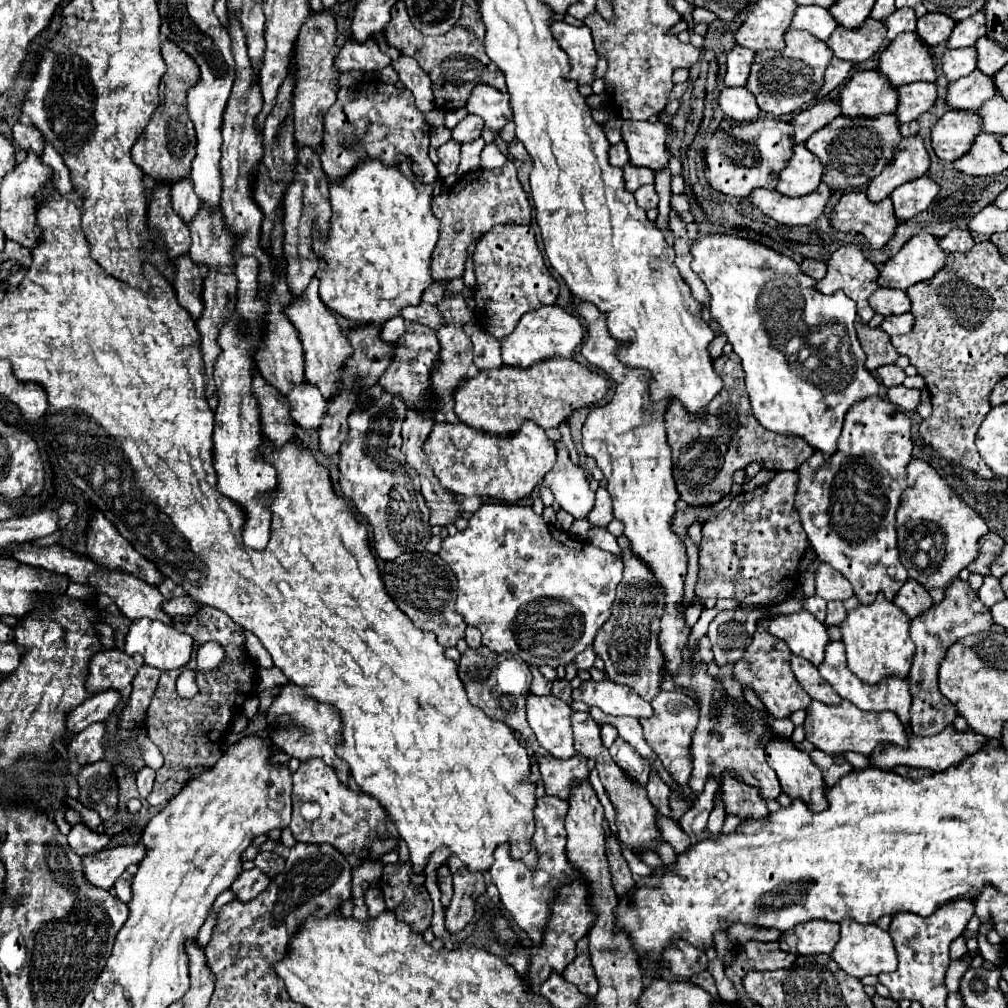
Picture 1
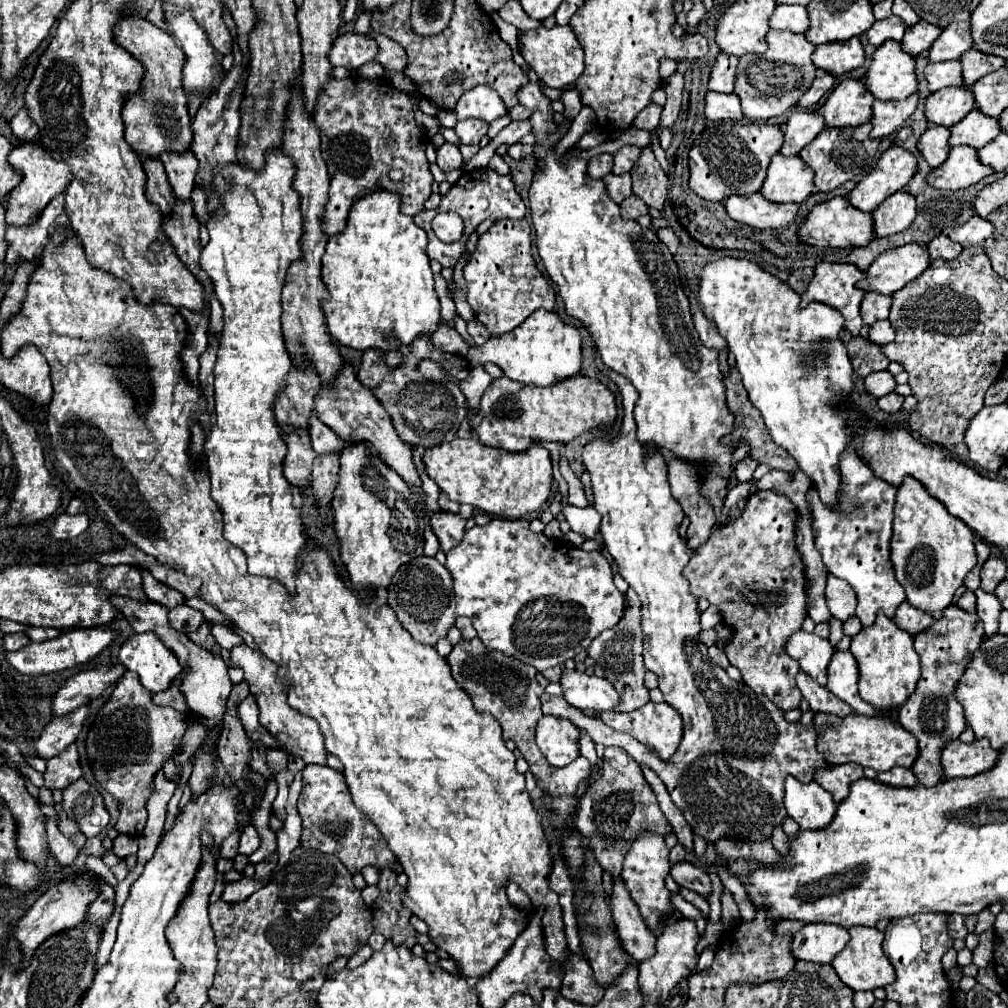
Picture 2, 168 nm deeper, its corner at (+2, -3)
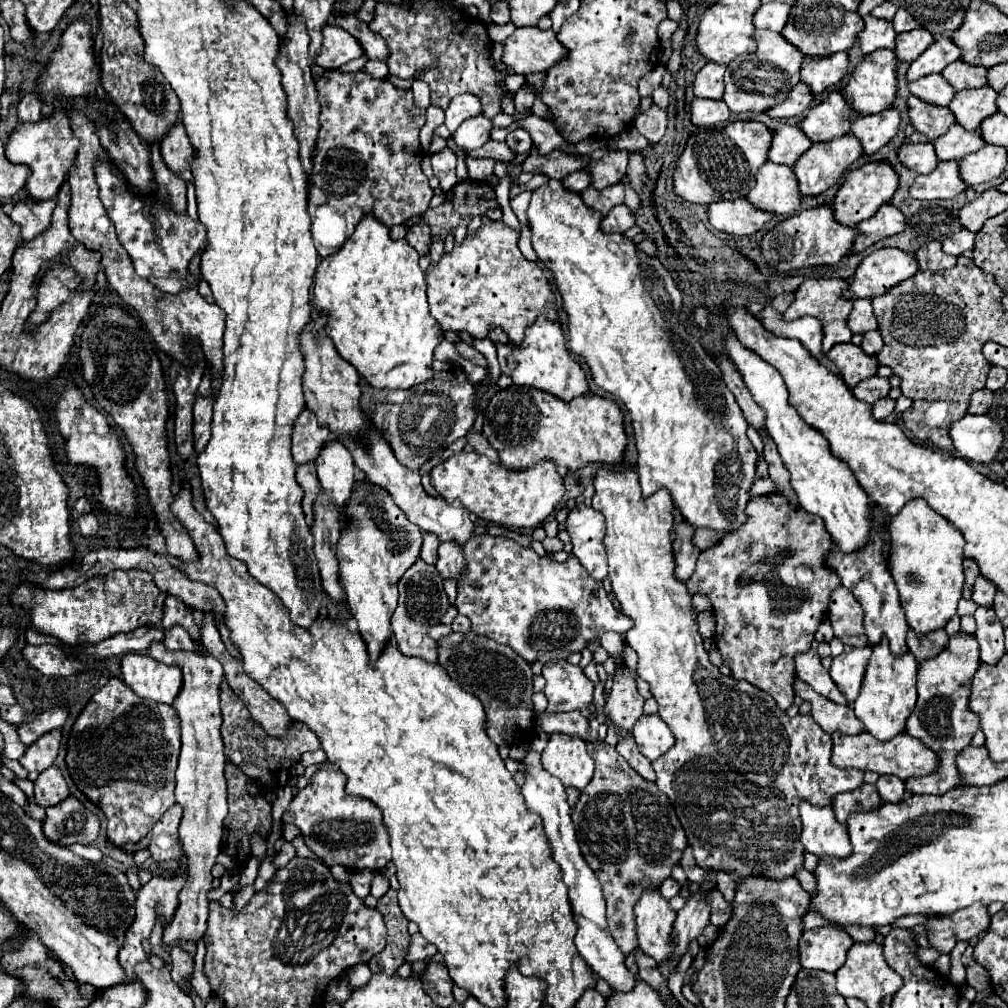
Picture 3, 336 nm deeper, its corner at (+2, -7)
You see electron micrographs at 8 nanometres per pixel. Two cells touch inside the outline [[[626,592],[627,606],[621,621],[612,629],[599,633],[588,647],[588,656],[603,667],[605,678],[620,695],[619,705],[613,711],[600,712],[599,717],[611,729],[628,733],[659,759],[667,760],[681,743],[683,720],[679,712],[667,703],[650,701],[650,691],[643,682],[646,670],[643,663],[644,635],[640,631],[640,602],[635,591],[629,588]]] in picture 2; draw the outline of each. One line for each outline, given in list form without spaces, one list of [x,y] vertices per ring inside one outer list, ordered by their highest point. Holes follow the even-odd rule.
[[[629,588],[626,592],[627,606],[621,621],[612,629],[599,633],[588,647],[588,656],[603,667],[605,678],[620,695],[619,705],[614,709],[616,713],[635,711],[650,700],[650,691],[643,682],[646,670],[643,663],[644,635],[640,631],[640,602],[635,591]]]
[[[649,700],[644,707],[639,707],[635,711],[623,713],[616,713],[615,710],[602,711],[599,713],[599,717],[605,725],[615,731],[628,733],[662,760],[671,758],[683,737],[683,720],[680,718],[679,712],[675,712],[675,709],[665,702],[653,703]]]

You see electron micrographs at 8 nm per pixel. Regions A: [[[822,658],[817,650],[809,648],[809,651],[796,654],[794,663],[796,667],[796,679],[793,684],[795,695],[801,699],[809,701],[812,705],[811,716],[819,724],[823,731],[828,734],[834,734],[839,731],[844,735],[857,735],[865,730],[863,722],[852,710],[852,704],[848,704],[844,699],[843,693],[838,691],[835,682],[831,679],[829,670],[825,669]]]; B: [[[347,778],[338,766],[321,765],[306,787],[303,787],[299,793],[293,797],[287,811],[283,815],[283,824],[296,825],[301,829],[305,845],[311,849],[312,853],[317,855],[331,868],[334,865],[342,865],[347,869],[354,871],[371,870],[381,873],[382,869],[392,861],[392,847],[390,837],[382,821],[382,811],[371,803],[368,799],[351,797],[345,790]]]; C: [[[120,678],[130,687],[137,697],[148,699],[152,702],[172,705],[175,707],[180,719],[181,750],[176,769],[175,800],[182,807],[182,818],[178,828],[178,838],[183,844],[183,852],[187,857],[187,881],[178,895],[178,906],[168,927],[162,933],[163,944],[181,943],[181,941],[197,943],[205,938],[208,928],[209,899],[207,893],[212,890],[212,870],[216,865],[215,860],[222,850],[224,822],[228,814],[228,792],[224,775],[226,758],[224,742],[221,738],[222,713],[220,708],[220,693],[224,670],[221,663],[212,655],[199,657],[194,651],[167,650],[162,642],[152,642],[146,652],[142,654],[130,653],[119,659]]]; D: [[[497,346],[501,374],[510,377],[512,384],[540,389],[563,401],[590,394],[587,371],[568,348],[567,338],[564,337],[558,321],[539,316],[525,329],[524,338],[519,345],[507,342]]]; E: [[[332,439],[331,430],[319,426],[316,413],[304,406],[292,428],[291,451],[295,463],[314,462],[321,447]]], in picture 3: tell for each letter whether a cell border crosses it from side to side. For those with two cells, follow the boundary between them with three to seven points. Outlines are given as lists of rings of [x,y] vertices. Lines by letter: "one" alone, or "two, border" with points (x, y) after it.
A: two, border (796, 678), (801, 678), (832, 701), (847, 704)
B: one
C: two, border (145, 654), (167, 664), (174, 664), (179, 668), (181, 672), (181, 685), (172, 704)
D: one
E: one

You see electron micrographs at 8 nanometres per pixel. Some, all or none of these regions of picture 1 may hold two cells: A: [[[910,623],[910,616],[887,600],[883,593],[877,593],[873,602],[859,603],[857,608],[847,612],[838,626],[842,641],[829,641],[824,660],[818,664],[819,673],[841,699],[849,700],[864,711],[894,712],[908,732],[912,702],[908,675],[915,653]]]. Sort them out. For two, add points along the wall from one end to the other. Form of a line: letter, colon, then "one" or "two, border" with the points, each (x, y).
A: two, border (842, 641), (848, 667), (860, 679), (868, 683), (877, 683), (890, 674), (907, 676)

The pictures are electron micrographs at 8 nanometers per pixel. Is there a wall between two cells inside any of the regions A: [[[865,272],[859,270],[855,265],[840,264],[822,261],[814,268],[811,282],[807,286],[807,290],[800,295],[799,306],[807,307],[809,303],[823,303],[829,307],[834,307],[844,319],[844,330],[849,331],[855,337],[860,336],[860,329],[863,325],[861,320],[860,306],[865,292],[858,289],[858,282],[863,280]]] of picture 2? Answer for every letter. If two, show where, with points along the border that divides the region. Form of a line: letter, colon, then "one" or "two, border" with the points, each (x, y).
A: one

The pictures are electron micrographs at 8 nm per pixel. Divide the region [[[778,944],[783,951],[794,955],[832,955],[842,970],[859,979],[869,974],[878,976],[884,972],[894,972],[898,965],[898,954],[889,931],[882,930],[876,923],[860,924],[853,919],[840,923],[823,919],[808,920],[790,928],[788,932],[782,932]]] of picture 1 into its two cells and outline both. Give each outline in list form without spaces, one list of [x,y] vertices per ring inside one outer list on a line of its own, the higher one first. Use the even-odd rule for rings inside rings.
[[[813,919],[782,932],[778,944],[783,951],[794,955],[832,955],[839,937],[840,923]]]
[[[853,919],[840,922],[840,937],[832,953],[833,960],[842,970],[855,978],[884,972],[894,972],[898,965],[898,954],[889,931],[882,930],[876,923],[860,924]]]

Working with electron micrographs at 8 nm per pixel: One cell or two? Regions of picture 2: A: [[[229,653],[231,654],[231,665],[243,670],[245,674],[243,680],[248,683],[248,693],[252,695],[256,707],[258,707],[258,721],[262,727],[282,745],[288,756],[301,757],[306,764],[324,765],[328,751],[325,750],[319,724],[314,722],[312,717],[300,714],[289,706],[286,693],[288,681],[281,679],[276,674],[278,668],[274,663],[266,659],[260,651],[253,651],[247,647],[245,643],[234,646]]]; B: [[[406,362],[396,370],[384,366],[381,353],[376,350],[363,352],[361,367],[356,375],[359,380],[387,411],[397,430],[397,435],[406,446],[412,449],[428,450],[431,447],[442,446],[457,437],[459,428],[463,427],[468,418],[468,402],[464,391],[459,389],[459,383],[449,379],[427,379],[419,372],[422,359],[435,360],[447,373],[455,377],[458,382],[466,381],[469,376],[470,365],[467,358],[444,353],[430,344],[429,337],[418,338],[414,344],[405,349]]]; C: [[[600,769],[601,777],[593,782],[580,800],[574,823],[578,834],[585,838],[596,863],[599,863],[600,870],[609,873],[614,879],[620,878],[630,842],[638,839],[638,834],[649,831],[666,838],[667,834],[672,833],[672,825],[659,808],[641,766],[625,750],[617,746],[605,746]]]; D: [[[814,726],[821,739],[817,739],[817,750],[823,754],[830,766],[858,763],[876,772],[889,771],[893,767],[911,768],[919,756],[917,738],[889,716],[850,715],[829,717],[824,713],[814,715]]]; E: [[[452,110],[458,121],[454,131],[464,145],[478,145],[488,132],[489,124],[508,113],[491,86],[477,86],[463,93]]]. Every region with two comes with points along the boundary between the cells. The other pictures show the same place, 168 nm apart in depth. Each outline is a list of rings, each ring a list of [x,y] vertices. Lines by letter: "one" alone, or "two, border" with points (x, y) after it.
A: one
B: one
C: one
D: one
E: two, border (458, 121), (474, 117), (480, 118), (488, 124)

